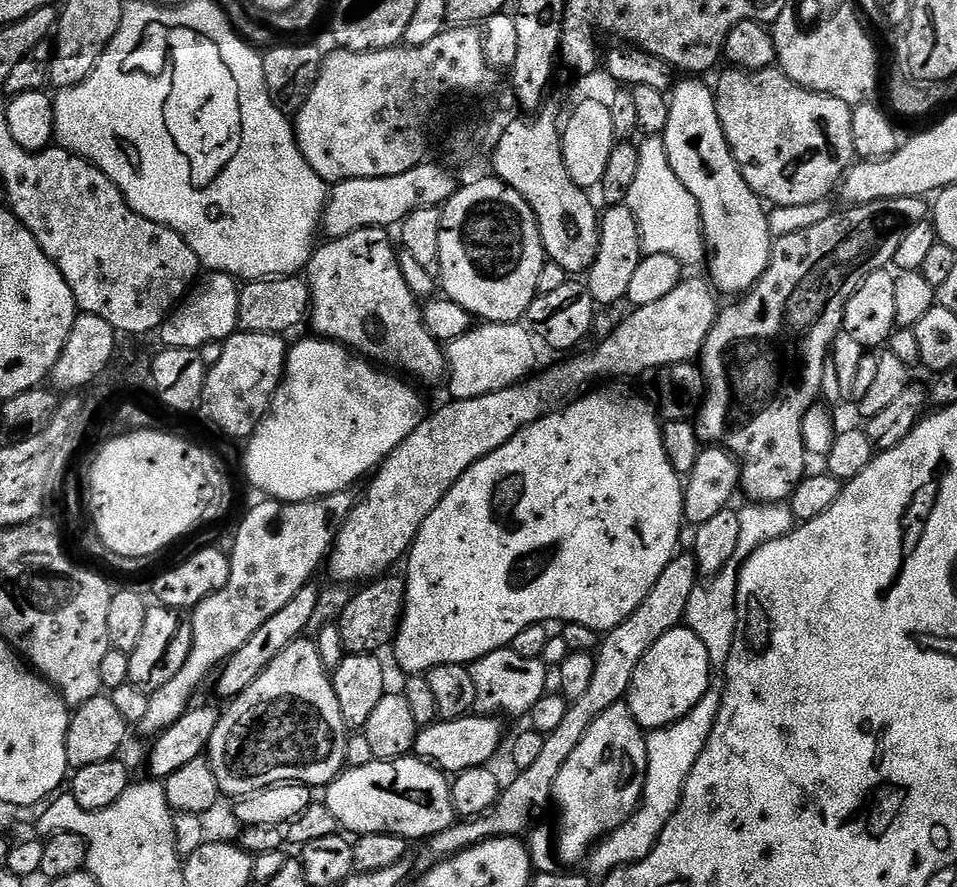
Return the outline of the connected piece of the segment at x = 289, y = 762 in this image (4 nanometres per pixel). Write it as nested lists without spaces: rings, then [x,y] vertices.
[[[301,638],[286,646],[286,650],[282,650],[282,654],[278,654],[278,658],[274,658],[274,662],[246,686],[244,693],[221,711],[206,755],[225,797],[239,798],[275,784],[306,784],[313,790],[320,790],[345,771],[349,735],[342,710],[338,710],[338,694],[334,694],[329,669],[322,666],[315,643]]]

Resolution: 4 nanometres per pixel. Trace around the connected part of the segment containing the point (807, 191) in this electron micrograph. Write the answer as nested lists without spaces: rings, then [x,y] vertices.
[[[735,66],[727,70],[714,84],[716,109],[750,190],[777,208],[829,199],[857,159],[853,105],[803,88],[776,66],[756,72]]]

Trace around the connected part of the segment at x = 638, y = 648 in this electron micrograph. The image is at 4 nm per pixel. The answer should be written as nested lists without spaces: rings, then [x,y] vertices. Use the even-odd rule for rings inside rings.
[[[691,554],[676,555],[670,562],[670,566],[666,566],[666,570],[662,570],[662,575],[658,577],[658,582],[654,582],[650,594],[646,594],[646,598],[642,598],[642,606],[638,606],[638,610],[634,610],[634,614],[630,614],[630,618],[626,618],[626,622],[603,633],[594,653],[596,658],[594,674],[586,694],[582,694],[582,698],[571,701],[564,721],[559,724],[558,730],[545,735],[542,754],[530,765],[530,770],[516,772],[513,780],[509,784],[507,781],[503,785],[500,797],[496,799],[496,805],[490,810],[486,810],[481,816],[454,823],[446,830],[442,830],[442,834],[427,841],[429,861],[439,862],[450,856],[457,856],[462,850],[473,848],[475,844],[481,844],[483,840],[493,840],[503,836],[519,837],[533,827],[532,819],[547,804],[549,807],[553,803],[554,782],[558,778],[562,766],[566,766],[570,754],[574,754],[578,742],[582,742],[586,730],[590,726],[594,726],[596,719],[602,714],[606,714],[606,710],[610,710],[610,706],[621,703],[627,697],[634,670],[637,669],[642,658],[646,657],[646,652],[664,634],[669,634],[670,630],[681,627],[686,602],[690,602],[690,594],[694,594],[694,586],[697,582],[696,557]]]

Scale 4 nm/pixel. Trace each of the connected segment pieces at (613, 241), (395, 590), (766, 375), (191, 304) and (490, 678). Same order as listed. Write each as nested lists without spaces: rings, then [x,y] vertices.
[[[627,203],[614,204],[603,209],[600,221],[600,241],[598,254],[588,267],[586,283],[588,293],[600,306],[616,306],[616,303],[627,301],[630,282],[638,271],[642,259],[640,231],[634,214],[628,209]]]
[[[385,574],[365,583],[350,598],[350,606],[340,612],[338,627],[342,634],[342,646],[348,654],[380,654],[393,643],[400,620],[404,617],[406,580],[403,575]]]
[[[923,196],[875,200],[869,204],[848,206],[843,210],[845,212],[833,211],[832,216],[826,218],[826,222],[818,222],[818,226],[810,226],[807,230],[798,230],[798,234],[786,234],[773,243],[772,257],[767,270],[762,274],[762,278],[754,285],[751,292],[741,295],[737,299],[740,300],[737,304],[730,305],[725,312],[723,309],[717,315],[714,326],[710,330],[698,357],[698,367],[704,375],[704,401],[700,404],[700,411],[694,420],[697,438],[705,445],[722,447],[736,457],[740,466],[740,488],[748,495],[749,501],[757,504],[778,504],[787,501],[794,489],[804,481],[806,475],[804,467],[808,464],[810,453],[804,447],[802,426],[806,414],[817,403],[818,397],[821,395],[824,386],[824,370],[830,360],[832,344],[844,326],[846,302],[850,302],[854,290],[858,290],[858,286],[862,286],[862,282],[870,274],[874,274],[879,268],[888,268],[891,265],[894,250],[898,250],[902,238],[906,238],[906,233],[911,228],[929,219],[930,216],[929,201]]]
[[[213,271],[201,275],[192,291],[184,297],[178,311],[160,325],[158,337],[160,336],[161,341],[159,343],[166,348],[195,348],[198,350],[211,340],[221,342],[227,340],[238,328],[236,319],[238,318],[239,297],[237,277]]]
[[[510,646],[478,658],[470,667],[474,678],[475,711],[482,716],[527,717],[532,711],[534,702],[538,702],[538,698],[542,698],[549,691],[548,665],[541,659],[520,657],[514,654]]]

